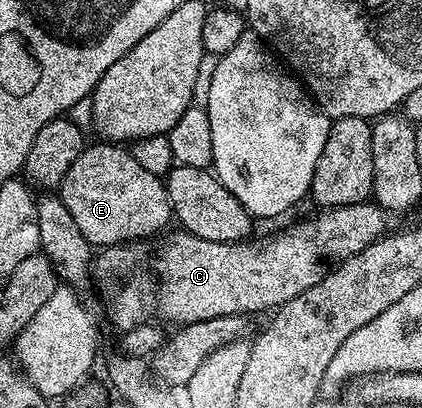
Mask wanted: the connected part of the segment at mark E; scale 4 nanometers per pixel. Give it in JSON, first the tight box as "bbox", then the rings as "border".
{"bbox":[60,143,172,247],"border":[[[101,143],[102,145],[90,145],[87,144],[85,148],[83,148],[82,154],[76,159],[76,163],[72,163],[72,167],[68,167],[68,175],[64,175],[64,179],[62,180],[62,184],[60,186],[60,196],[62,198],[62,202],[64,203],[64,207],[68,207],[68,211],[72,215],[72,219],[76,219],[76,227],[80,227],[80,231],[84,234],[84,239],[88,239],[88,243],[92,247],[105,247],[108,245],[120,245],[123,243],[134,243],[139,239],[146,239],[142,237],[150,237],[153,233],[158,233],[162,228],[165,227],[166,224],[171,224],[172,221],[172,210],[170,208],[170,200],[168,199],[168,191],[166,190],[166,182],[163,178],[157,177],[156,175],[152,175],[149,171],[144,171],[144,167],[140,167],[140,163],[136,163],[136,159],[132,159],[132,155],[130,154],[129,148],[123,147],[118,143]]]}

